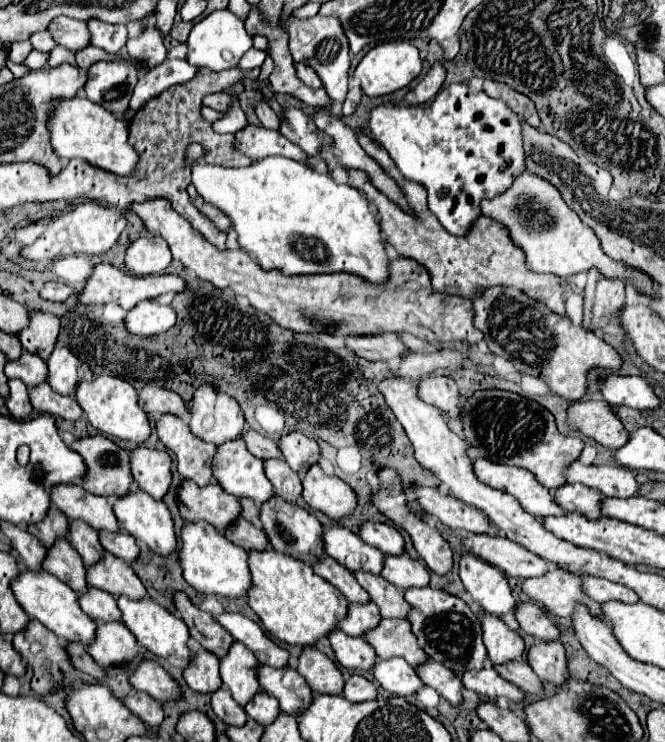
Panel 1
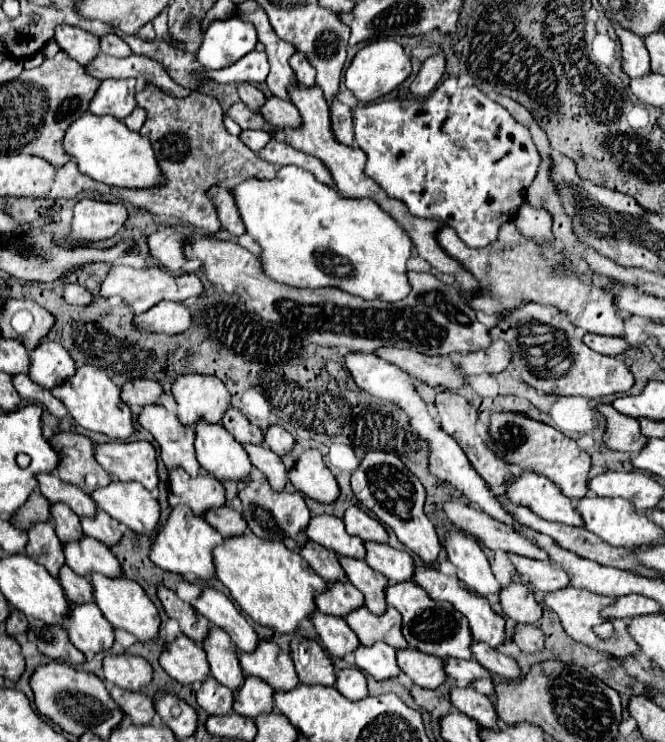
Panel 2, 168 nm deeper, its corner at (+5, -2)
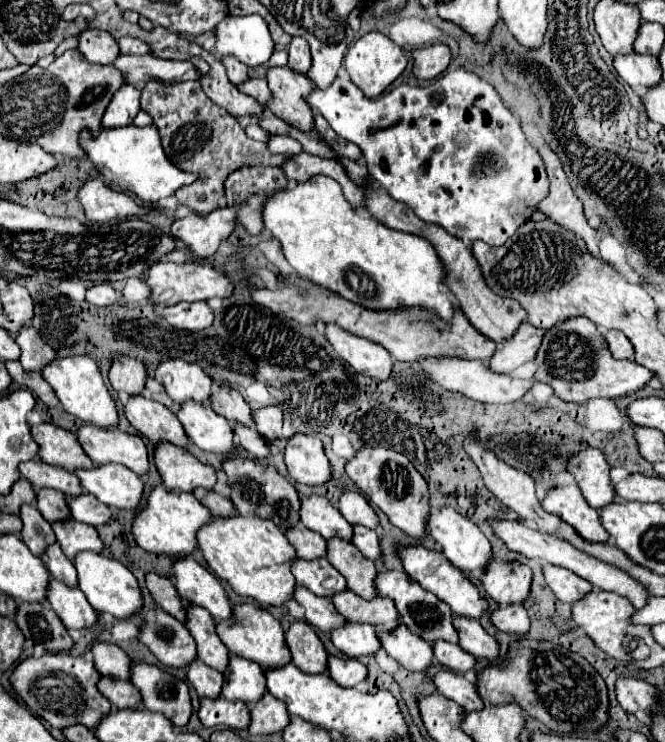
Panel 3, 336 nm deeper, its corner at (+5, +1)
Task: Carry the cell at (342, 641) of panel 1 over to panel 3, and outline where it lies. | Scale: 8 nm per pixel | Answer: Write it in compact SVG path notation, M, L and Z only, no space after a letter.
M295 587L295 601L299 605L305 607L305 619L311 627L323 631L323 633L331 633L335 629L341 629L343 623L347 623L343 619L343 615L339 615L333 607L331 599L323 599L317 595L311 595L305 587Z

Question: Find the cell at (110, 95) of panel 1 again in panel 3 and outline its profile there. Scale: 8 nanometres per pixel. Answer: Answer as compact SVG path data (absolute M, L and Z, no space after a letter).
M123 85L115 91L111 103L105 109L101 119L103 127L125 127L133 123L133 117L139 113L139 97L141 91L133 85Z

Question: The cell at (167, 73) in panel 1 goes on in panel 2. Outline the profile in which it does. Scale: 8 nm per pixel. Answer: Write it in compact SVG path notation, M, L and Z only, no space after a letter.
M253 52L243 56L233 66L223 70L207 70L207 78L219 84L235 84L235 82L265 82L269 74L269 60L265 52Z

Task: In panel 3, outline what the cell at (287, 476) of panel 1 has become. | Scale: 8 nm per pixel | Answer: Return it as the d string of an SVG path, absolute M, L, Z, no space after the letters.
M235 425L235 427L233 427L233 431L235 431L235 435L237 435L239 445L241 445L245 451L249 451L255 459L263 461L263 459L271 457L271 451L269 451L267 441L265 441L265 439L263 439L255 429L253 429L253 427Z

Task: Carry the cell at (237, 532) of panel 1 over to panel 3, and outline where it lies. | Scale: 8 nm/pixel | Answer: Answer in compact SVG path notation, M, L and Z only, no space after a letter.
M195 489L193 495L197 497L197 501L201 505L205 505L213 517L231 517L235 515L235 505L231 499L225 499L221 495L217 495L215 491L203 491L203 489Z

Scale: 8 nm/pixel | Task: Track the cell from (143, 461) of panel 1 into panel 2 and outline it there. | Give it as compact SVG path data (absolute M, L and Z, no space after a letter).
M145 440L105 442L95 446L95 460L103 470L123 482L141 482L147 490L157 488L155 448Z

